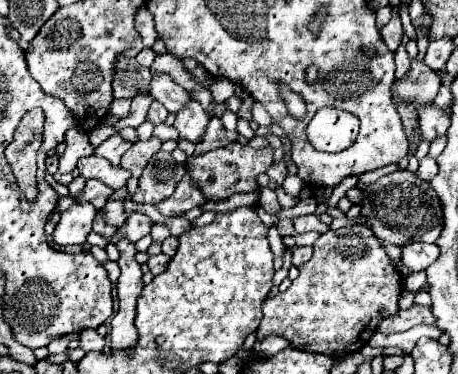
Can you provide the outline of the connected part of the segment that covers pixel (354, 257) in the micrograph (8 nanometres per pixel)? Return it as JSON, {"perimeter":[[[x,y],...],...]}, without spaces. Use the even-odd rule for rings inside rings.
{"perimeter":[[[354,224],[338,230],[329,230],[320,235],[312,245],[313,255],[298,270],[298,278],[286,292],[276,296],[266,296],[262,304],[264,318],[258,328],[258,336],[282,334],[294,348],[312,354],[326,354],[332,358],[342,358],[362,350],[374,336],[382,318],[398,314],[398,300],[402,294],[400,274],[392,264],[392,258],[382,248],[382,242],[370,232],[368,226]]]}

